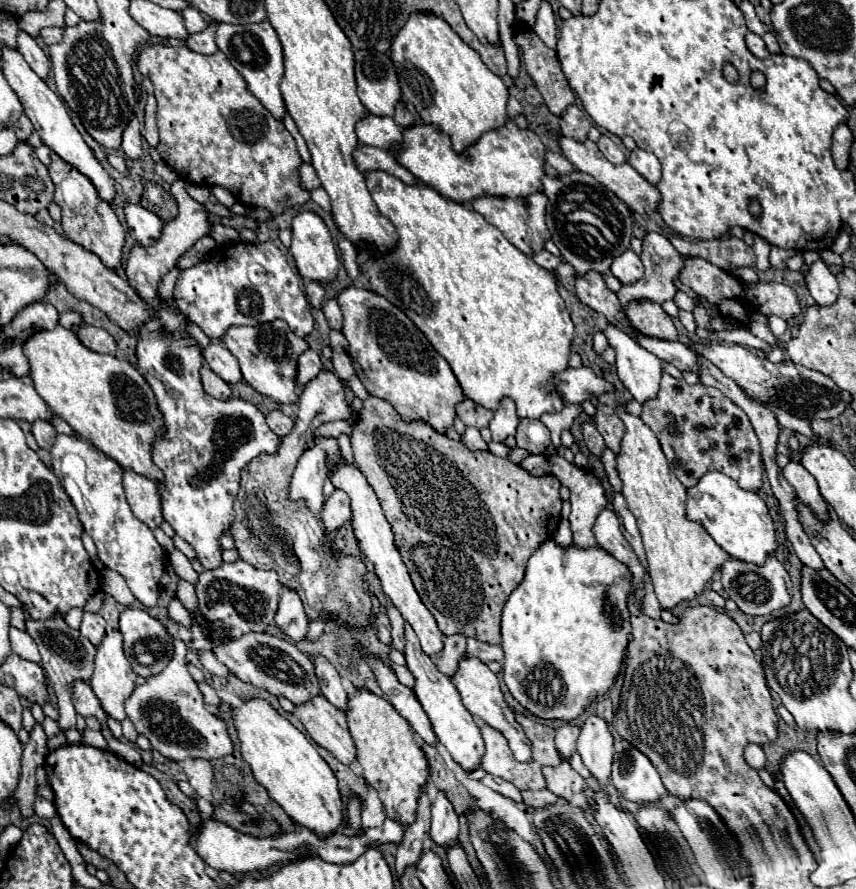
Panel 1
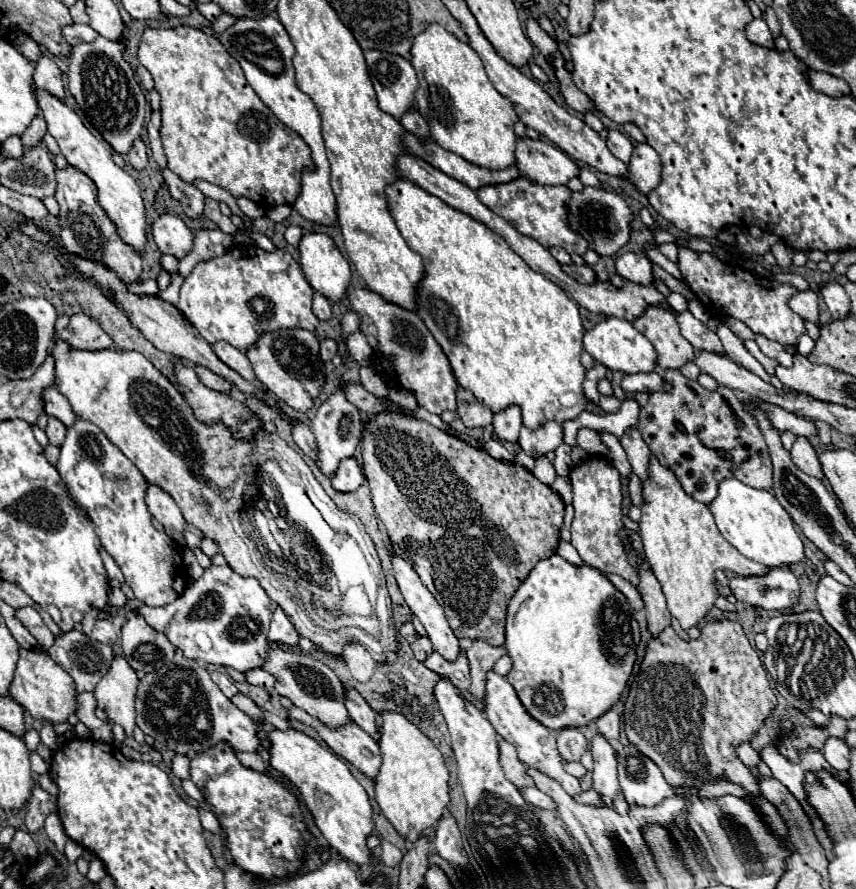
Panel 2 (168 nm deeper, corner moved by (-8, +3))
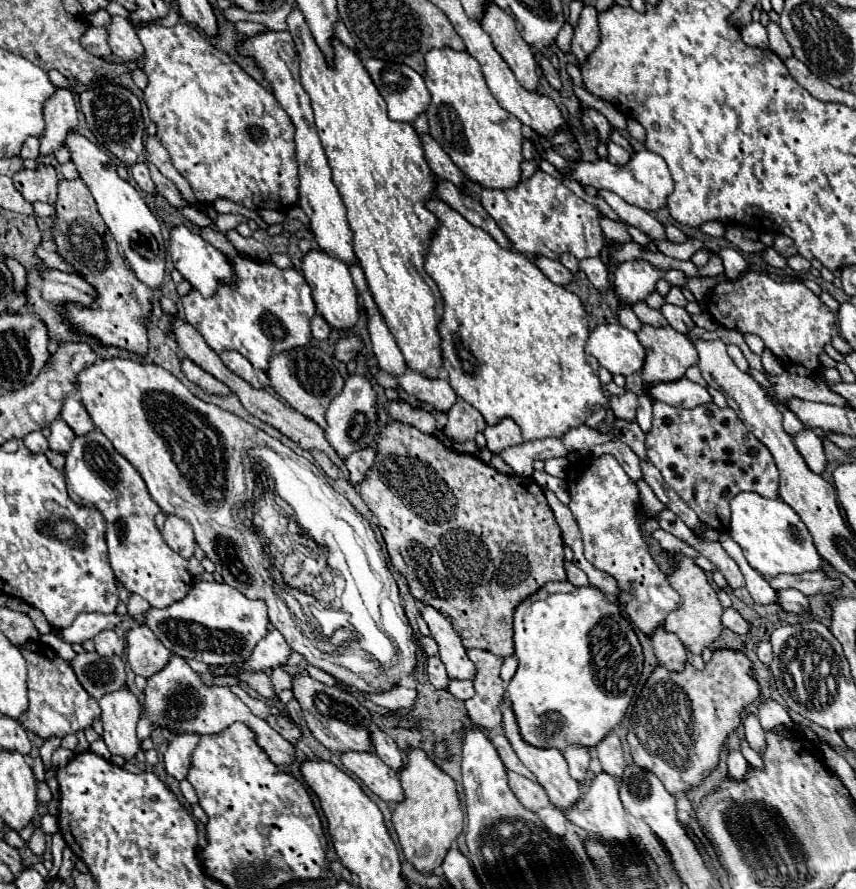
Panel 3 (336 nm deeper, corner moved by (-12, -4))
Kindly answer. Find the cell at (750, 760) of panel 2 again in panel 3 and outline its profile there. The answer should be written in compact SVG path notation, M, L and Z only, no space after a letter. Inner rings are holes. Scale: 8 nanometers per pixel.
M730 751L728 755L728 773L732 779L742 779L748 771L748 761L740 751Z

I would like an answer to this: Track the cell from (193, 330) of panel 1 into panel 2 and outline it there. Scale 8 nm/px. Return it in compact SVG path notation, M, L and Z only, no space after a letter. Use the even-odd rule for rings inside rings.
M146 280L146 282L134 282L128 286L128 292L130 294L136 294L136 296L154 296L158 292L158 286L154 280Z

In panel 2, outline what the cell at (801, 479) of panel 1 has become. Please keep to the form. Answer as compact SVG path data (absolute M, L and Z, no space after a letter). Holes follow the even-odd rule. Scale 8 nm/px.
M798 436L796 442L792 444L790 454L792 454L794 464L796 464L802 472L806 472L806 474L810 474L810 476L816 476L816 478L824 478L822 466L820 466L820 462L818 462L818 454L816 454L816 450L812 448L812 444L808 442L808 438Z

